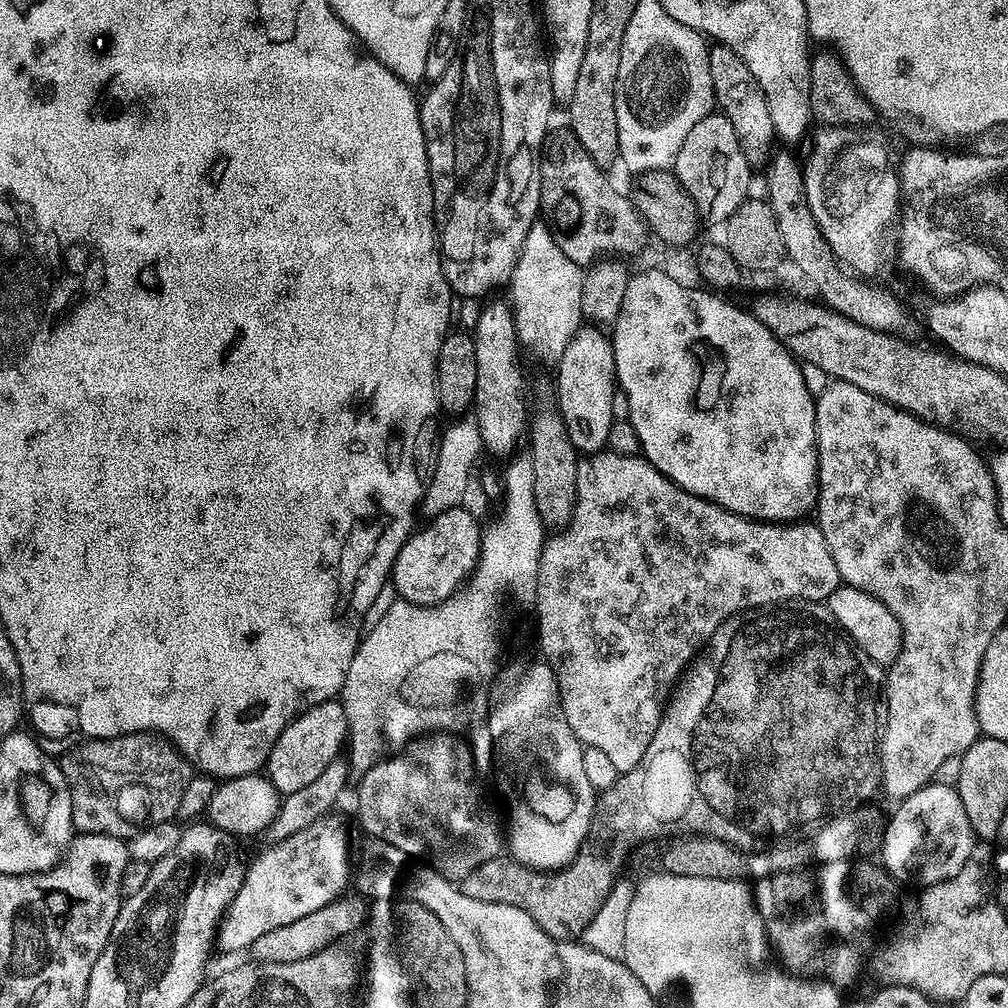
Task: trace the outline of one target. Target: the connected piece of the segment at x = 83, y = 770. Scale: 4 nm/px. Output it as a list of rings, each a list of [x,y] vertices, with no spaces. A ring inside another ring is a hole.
[[[131,732],[109,740],[77,743],[58,763],[68,780],[72,803],[72,827],[77,833],[101,832],[127,841],[142,827],[136,811],[152,808],[151,823],[172,820],[194,769],[175,744],[158,732]]]

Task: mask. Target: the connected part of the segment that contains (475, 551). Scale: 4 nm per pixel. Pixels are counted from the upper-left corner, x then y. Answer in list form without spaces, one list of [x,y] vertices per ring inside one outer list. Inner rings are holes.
[[[464,506],[451,508],[431,517],[428,525],[417,527],[402,550],[398,550],[390,584],[399,599],[419,608],[434,608],[461,591],[462,585],[476,569],[482,539],[482,527],[466,509]]]

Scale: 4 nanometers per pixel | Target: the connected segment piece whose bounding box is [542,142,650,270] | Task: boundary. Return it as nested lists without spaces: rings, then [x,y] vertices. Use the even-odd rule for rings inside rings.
[[[569,142],[565,148],[549,147],[542,176],[546,187],[542,192],[542,204],[545,209],[563,202],[567,196],[573,196],[580,207],[580,221],[573,228],[568,228],[564,236],[559,237],[560,249],[565,260],[569,260],[577,269],[587,270],[603,256],[636,256],[650,240],[650,229],[631,199],[624,196],[607,180],[605,171],[585,155],[579,144]],[[548,156],[548,164],[547,164]]]

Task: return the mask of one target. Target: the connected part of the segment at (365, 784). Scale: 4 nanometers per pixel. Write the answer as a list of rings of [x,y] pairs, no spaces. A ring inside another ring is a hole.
[[[430,732],[421,734],[405,743],[404,748],[397,756],[388,756],[377,759],[376,764],[370,766],[359,777],[360,785],[356,788],[356,816],[360,819],[360,824],[369,832],[372,840],[385,840],[388,844],[393,844],[398,850],[402,850],[405,857],[419,858],[421,861],[427,862],[431,868],[438,874],[442,874],[446,879],[453,882],[462,882],[474,870],[478,870],[478,866],[482,866],[484,862],[490,862],[494,857],[501,855],[502,849],[506,844],[506,836],[502,831],[502,816],[492,809],[490,801],[484,797],[484,788],[480,785],[478,769],[476,762],[472,757],[472,749],[467,739],[461,738],[459,735],[450,732]]]

